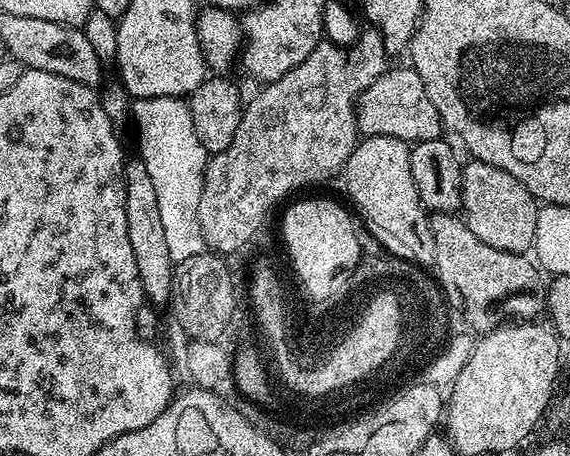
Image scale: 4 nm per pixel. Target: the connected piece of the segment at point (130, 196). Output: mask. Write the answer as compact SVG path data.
M137 155L130 156L125 163L125 206L127 207L127 239L131 239L131 252L135 254L135 267L139 271L141 292L154 306L168 306L173 295L175 262L171 259L167 248L167 238L163 232L159 202L155 196L151 174Z

